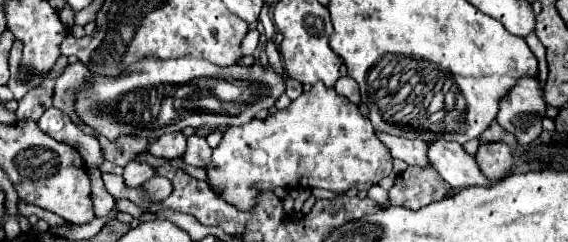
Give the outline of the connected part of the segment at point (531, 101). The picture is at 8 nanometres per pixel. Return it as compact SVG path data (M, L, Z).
M521 76L517 84L499 102L497 122L519 138L519 144L533 142L541 132L541 122L547 116L547 102L541 88L541 78Z

